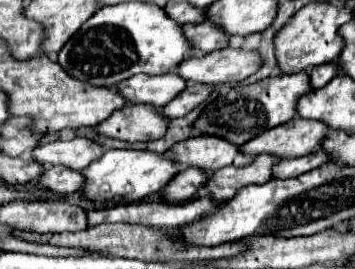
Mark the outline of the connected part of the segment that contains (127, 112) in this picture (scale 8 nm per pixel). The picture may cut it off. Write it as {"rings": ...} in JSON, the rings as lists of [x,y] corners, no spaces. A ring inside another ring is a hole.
{"rings":[[[125,105],[111,113],[109,119],[95,125],[99,135],[121,139],[121,141],[151,141],[159,139],[167,131],[167,119],[159,109],[149,109],[149,105]]]}

